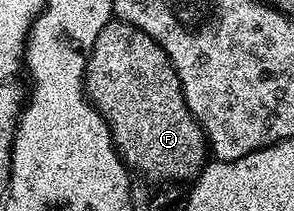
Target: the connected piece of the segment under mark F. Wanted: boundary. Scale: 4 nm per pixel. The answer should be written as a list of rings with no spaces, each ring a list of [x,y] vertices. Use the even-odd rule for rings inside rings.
[[[120,20],[106,24],[85,69],[85,95],[113,133],[121,161],[148,183],[185,184],[206,166],[205,134],[183,100],[181,81],[167,52],[147,32]]]

